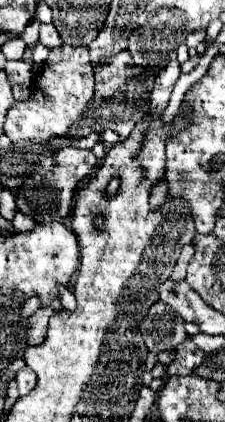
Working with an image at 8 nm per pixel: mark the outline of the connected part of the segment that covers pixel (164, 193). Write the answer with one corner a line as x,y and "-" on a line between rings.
160,179
160,183
156,183
152,187
152,197
150,197
150,209
152,211
156,211
158,207
162,207
162,203
168,201
168,197
170,197
168,191
170,191
170,185
166,179

